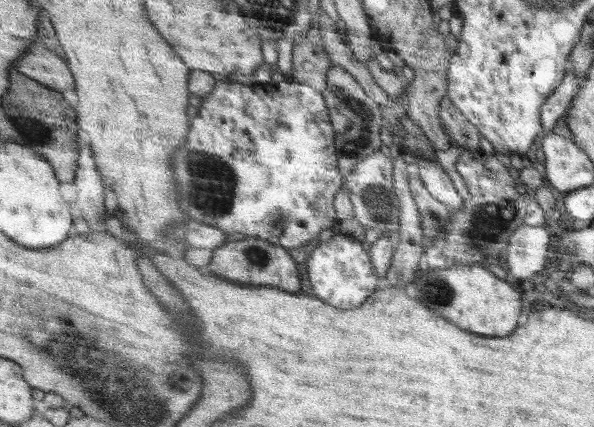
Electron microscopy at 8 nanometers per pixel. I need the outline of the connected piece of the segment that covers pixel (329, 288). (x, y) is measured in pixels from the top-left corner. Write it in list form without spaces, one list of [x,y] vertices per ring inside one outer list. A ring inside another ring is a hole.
[[[338,232],[328,241],[320,242],[306,261],[307,276],[311,282],[312,295],[335,305],[340,309],[351,309],[361,306],[377,288],[377,272],[369,262],[367,252],[361,242]]]

